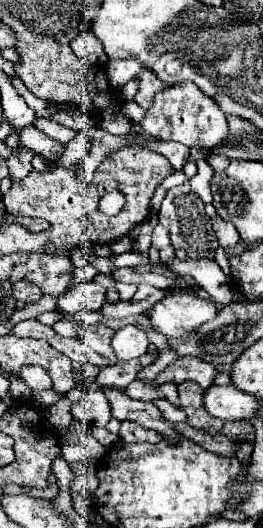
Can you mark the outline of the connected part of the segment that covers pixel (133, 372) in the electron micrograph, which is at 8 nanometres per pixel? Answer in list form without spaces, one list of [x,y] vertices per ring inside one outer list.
[[[146,351],[140,359],[118,361],[116,365],[106,367],[106,369],[102,369],[102,371],[98,373],[96,385],[98,385],[98,387],[120,387],[120,389],[124,389],[124,387],[128,387],[128,385],[136,379],[136,375],[138,375],[144,367],[156,363],[156,359],[158,359],[158,351],[154,351],[154,353]]]

